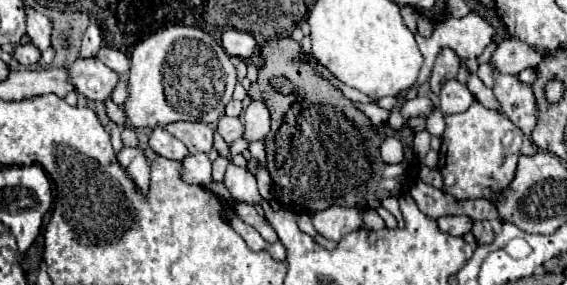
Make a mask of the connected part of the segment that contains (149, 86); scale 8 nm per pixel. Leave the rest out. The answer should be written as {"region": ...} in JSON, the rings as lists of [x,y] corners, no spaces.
{"region":[[[172,26],[148,40],[140,42],[132,52],[132,68],[128,78],[128,98],[122,106],[126,126],[134,128],[156,128],[172,122],[206,122],[216,124],[224,106],[232,100],[236,86],[236,70],[224,48],[201,28],[193,26]]]}

